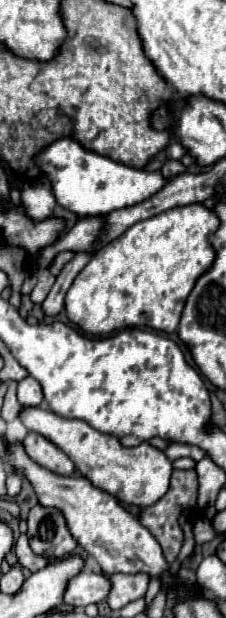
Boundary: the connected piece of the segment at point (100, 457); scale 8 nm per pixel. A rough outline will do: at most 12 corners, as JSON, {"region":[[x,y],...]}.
{"region":[[24,407],[28,431],[56,443],[96,487],[150,507],[172,461],[122,447],[80,419]]}

